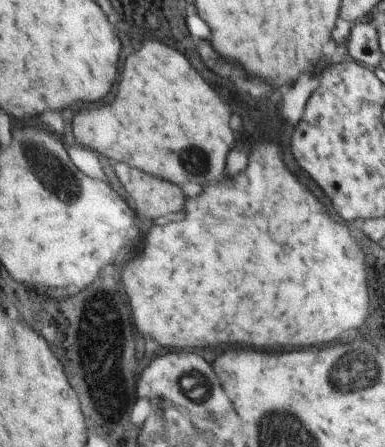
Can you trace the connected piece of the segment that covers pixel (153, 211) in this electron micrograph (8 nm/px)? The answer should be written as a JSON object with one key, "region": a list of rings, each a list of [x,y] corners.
{"region":[[[121,162],[115,166],[115,172],[129,198],[133,198],[137,212],[141,210],[145,216],[155,220],[171,212],[175,214],[183,208],[183,190],[179,186],[149,176]]]}

